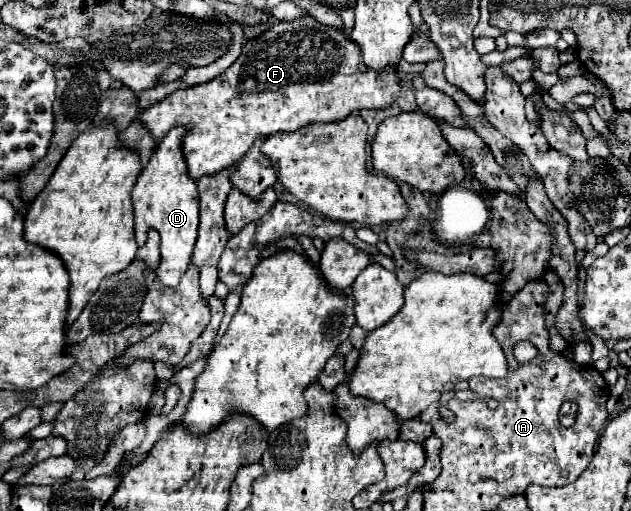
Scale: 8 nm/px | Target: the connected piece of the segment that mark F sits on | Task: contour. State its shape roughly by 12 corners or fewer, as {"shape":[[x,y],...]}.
{"shape":[[314,18],[140,112],[198,180],[256,138],[388,108],[394,68]]}

